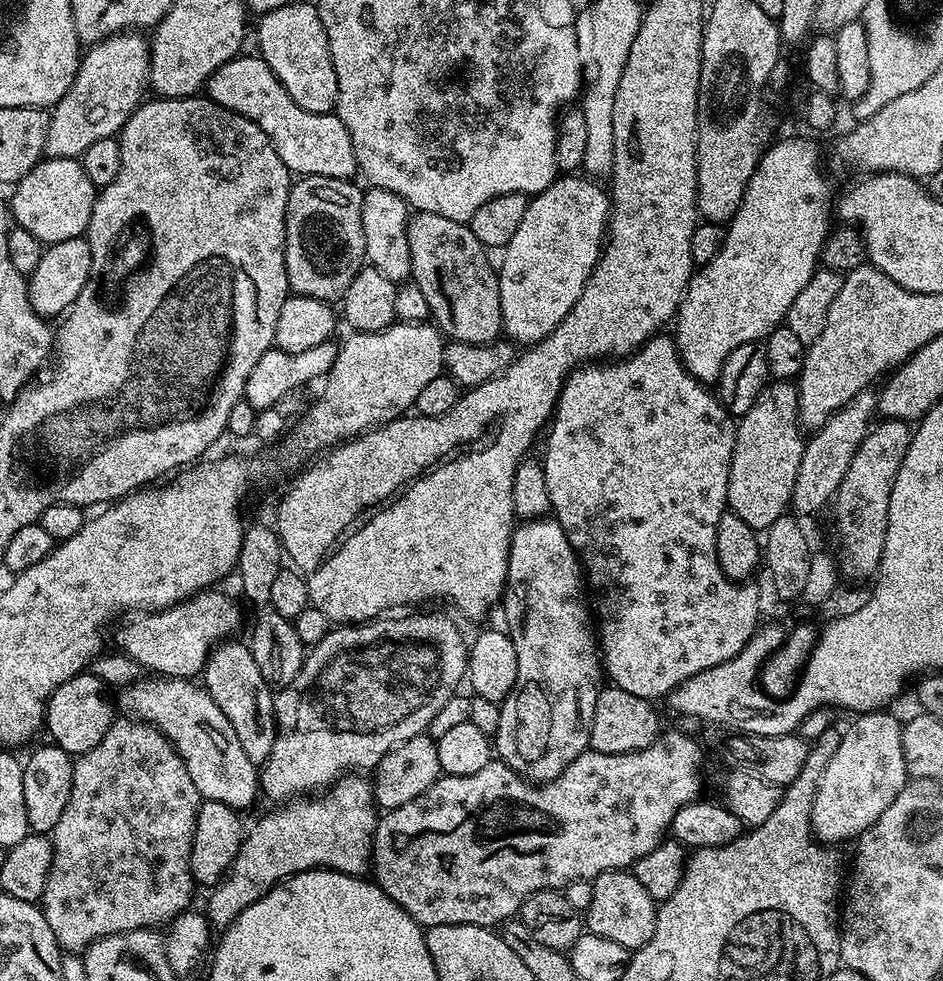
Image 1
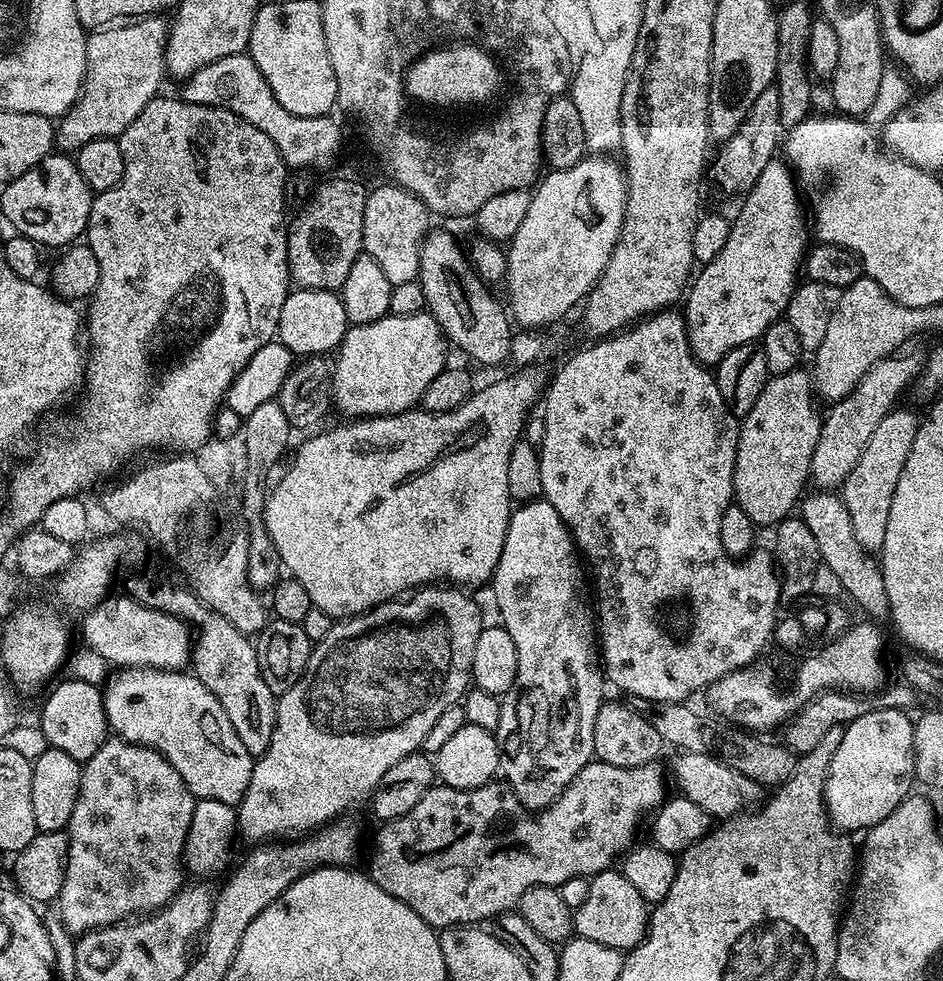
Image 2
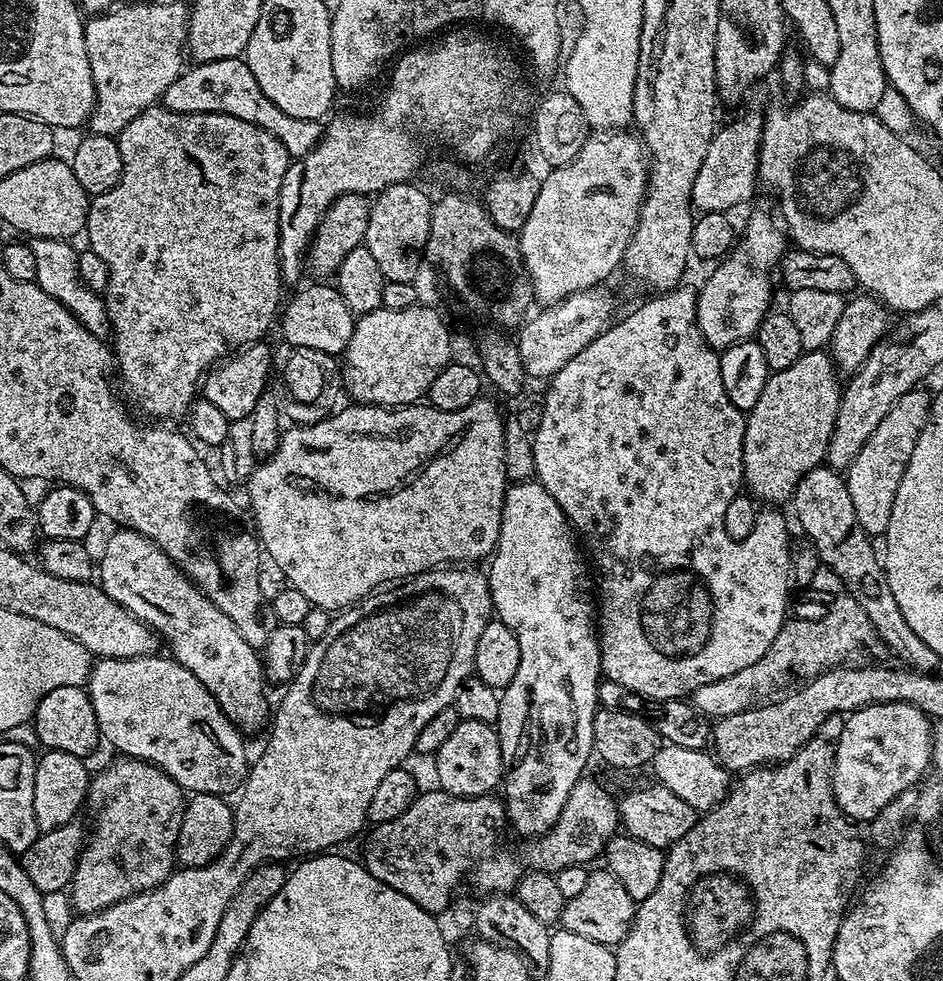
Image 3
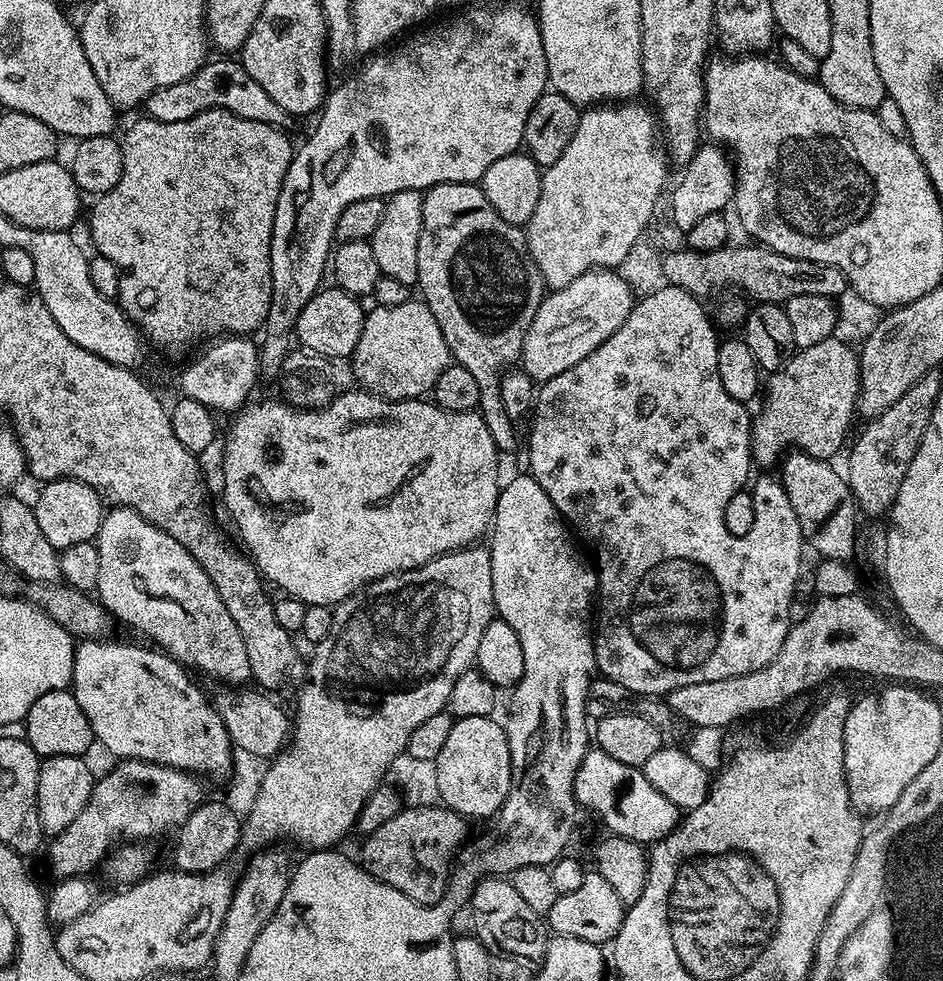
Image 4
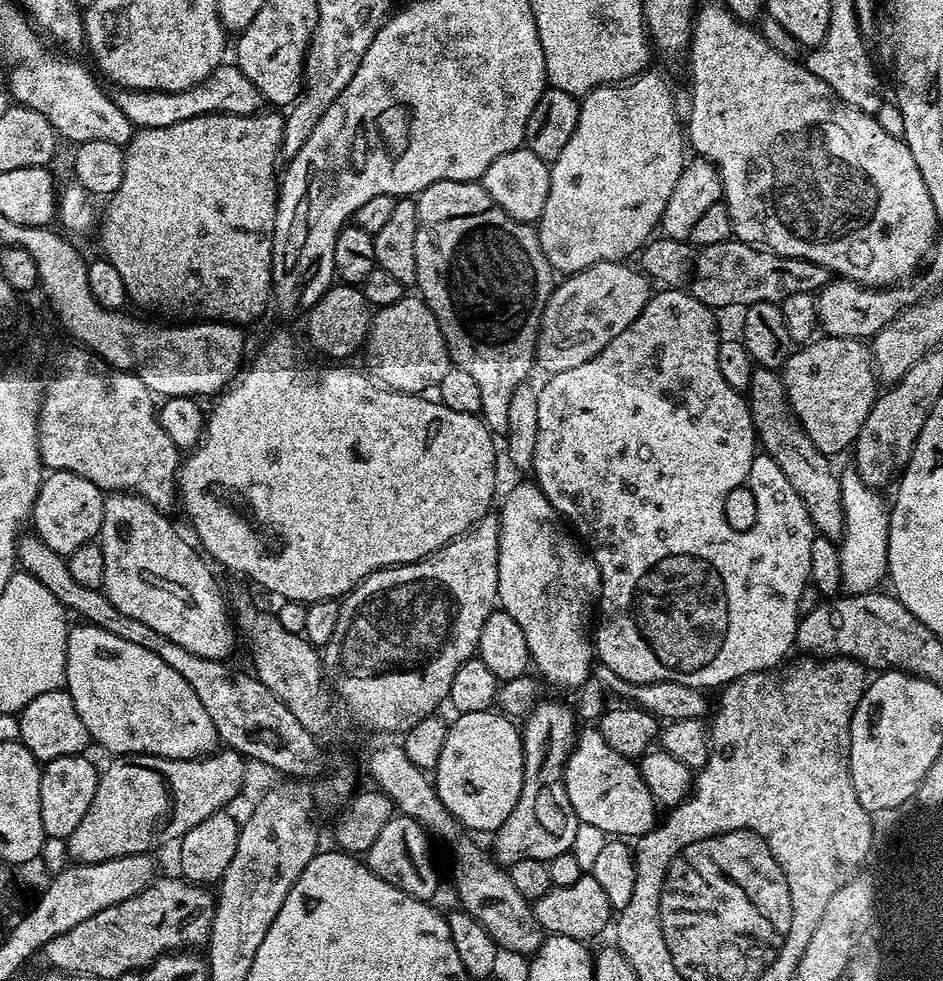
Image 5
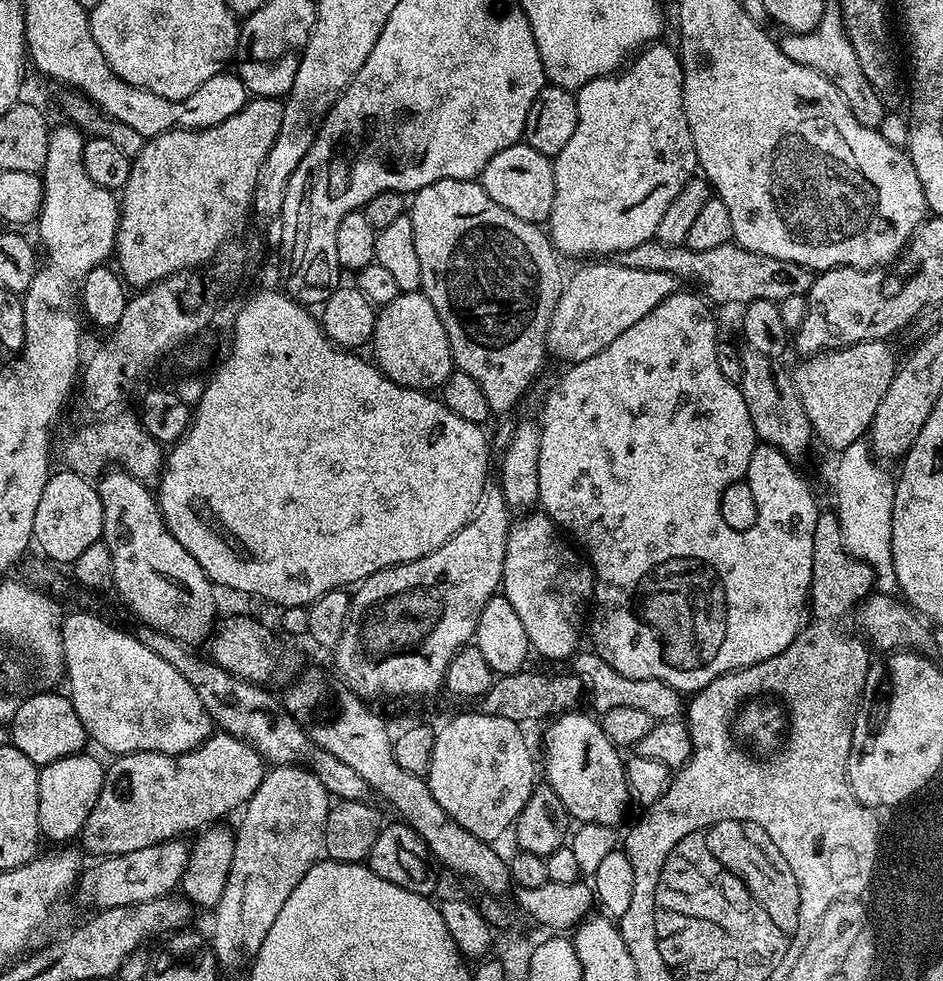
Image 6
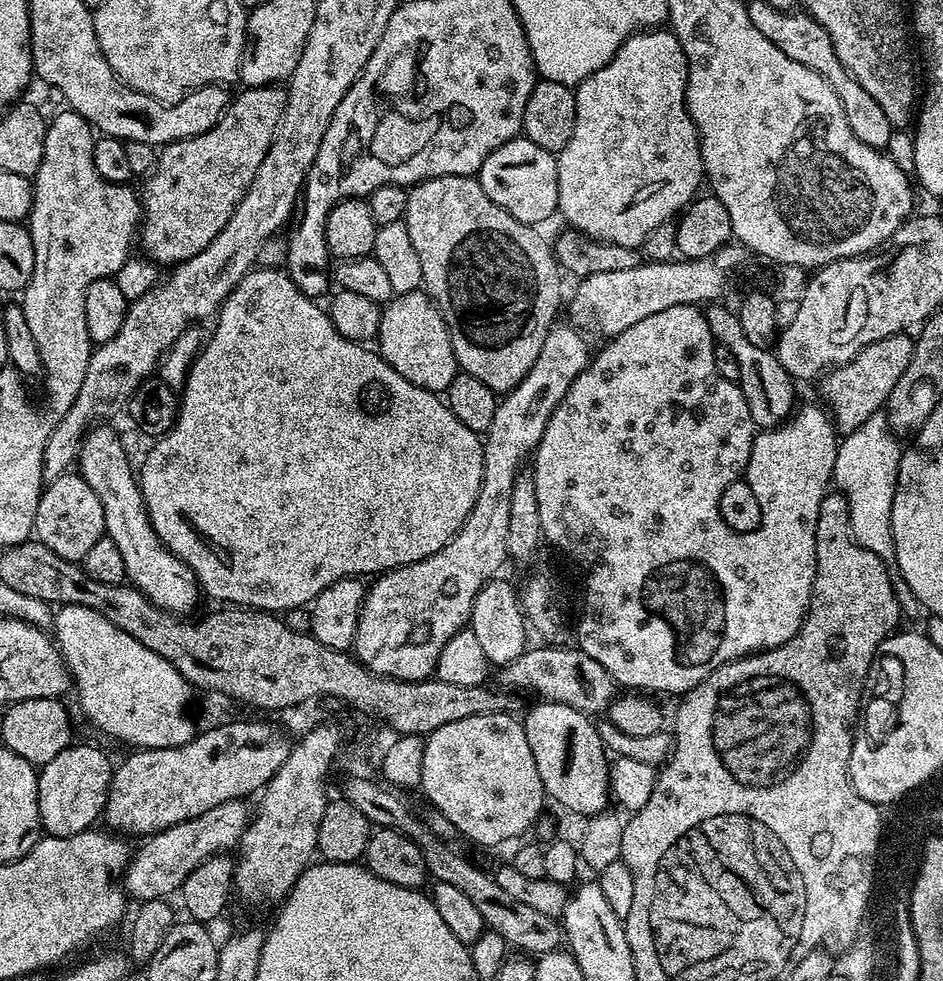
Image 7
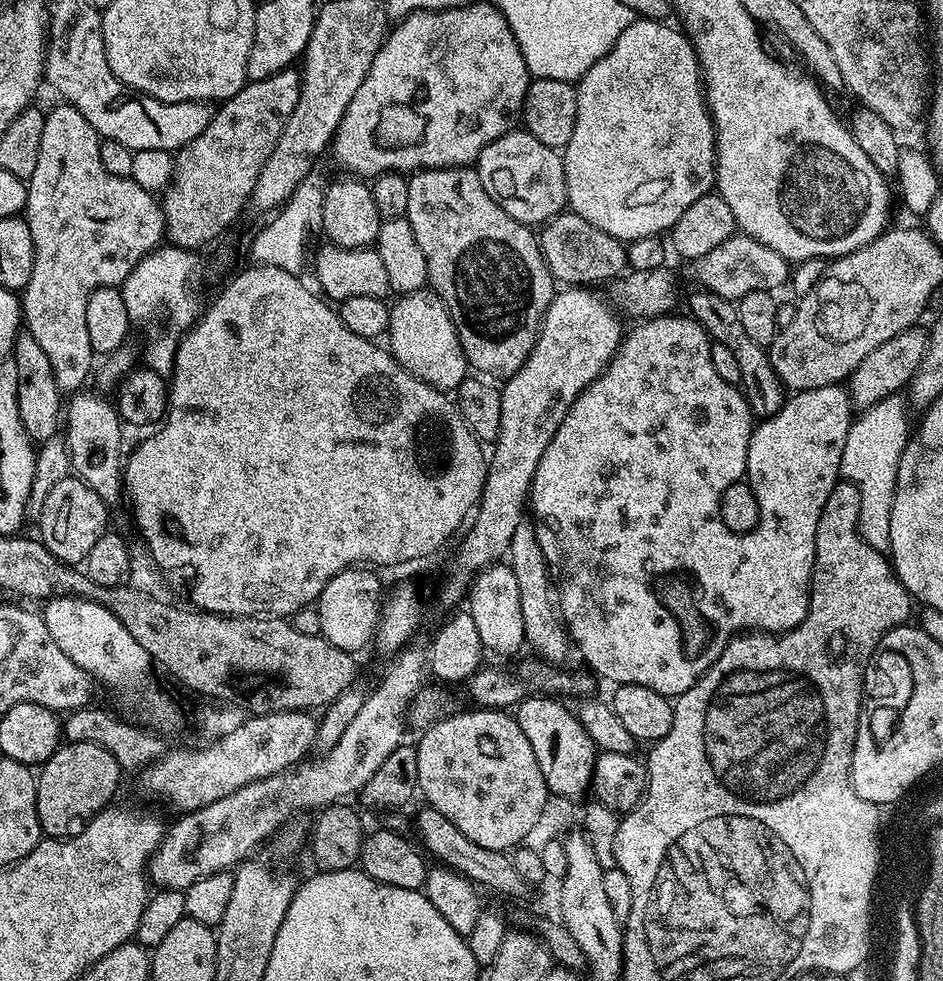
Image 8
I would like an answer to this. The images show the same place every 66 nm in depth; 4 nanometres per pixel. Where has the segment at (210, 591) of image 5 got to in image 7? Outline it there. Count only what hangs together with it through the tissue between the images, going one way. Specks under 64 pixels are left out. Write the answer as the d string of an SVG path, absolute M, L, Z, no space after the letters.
M93 426L85 432L80 442L78 472L92 487L94 494L98 494L98 502L102 502L104 531L121 551L122 562L126 562L127 583L147 596L151 604L157 604L163 612L192 614L196 603L202 600L202 589L196 582L196 575L158 538L140 493L134 464L132 468L119 434L112 428L104 427L108 426Z

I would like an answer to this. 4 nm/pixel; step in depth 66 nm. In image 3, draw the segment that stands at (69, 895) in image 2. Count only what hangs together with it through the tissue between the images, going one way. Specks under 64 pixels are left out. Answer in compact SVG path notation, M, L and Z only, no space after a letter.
M123 754L115 757L100 773L91 777L88 786L87 807L96 813L92 816L90 835L72 875L70 895L72 907L77 913L87 914L100 912L103 908L114 906L134 894L142 894L146 890L156 888L171 876L177 867L176 843L182 830L186 793L170 774L166 774L156 764L146 760L136 760Z

